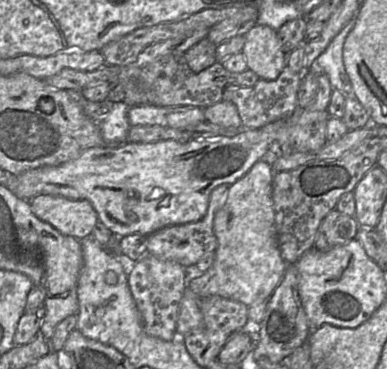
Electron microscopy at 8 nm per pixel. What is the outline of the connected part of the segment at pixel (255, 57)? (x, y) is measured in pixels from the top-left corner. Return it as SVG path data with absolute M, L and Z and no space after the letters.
M255 24L246 32L246 42L242 49L247 68L259 78L275 80L286 65L277 31L267 25Z

